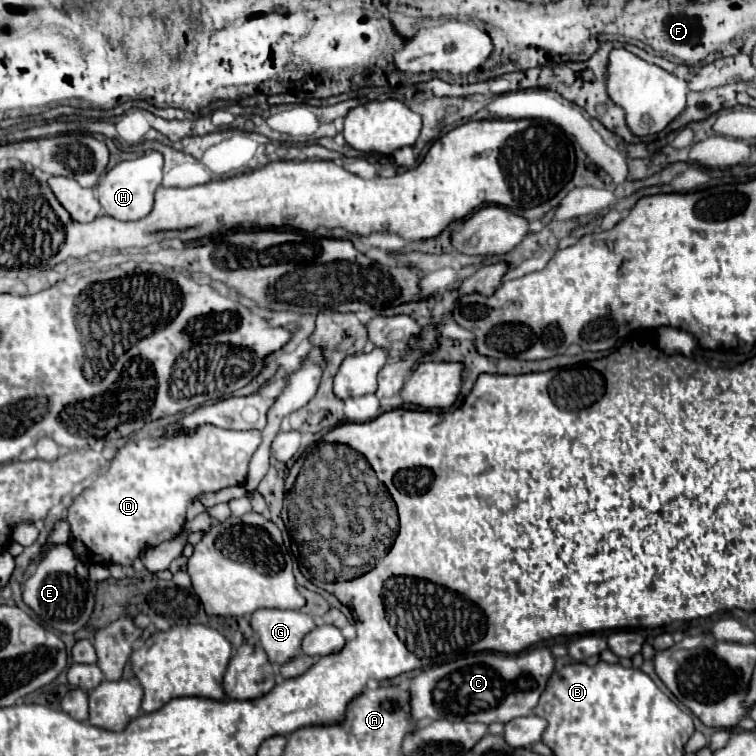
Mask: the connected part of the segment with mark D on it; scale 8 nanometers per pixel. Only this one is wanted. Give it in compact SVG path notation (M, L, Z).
M202 426L194 434L174 438L152 436L128 442L124 448L118 450L108 472L102 478L98 478L90 488L82 490L82 494L72 502L68 510L68 524L72 530L68 546L86 564L132 566L132 562L140 558L148 548L172 540L182 532L186 522L184 520L186 506L198 494L216 492L232 484L244 484L248 462L256 452L256 448L260 446L260 442L262 438L258 430L234 432L216 426Z

